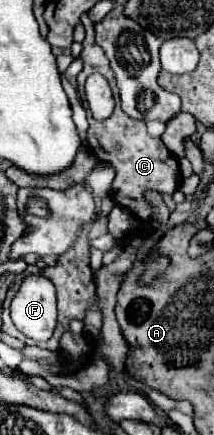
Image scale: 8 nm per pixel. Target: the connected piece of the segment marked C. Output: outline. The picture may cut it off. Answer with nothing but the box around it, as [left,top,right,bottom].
[87,107,181,215]

